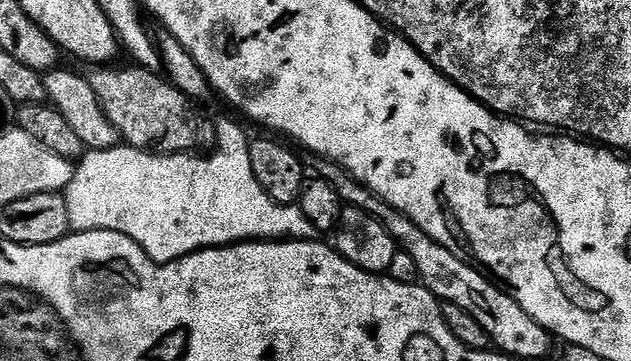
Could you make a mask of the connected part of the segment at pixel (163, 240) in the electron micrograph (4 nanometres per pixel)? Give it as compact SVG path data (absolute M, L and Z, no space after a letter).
M221 119L217 123L217 147L218 151L210 159L196 159L196 154L186 153L183 155L154 155L152 151L140 151L128 145L118 145L102 151L86 150L79 162L73 168L71 181L64 189L65 204L67 205L67 217L69 226L74 232L78 231L114 231L131 237L156 263L170 263L176 259L182 259L196 251L202 251L208 247L228 247L234 243L246 241L288 241L291 239L316 240L319 232L307 217L303 217L300 206L283 205L271 201L267 193L263 193L263 185L255 181L255 173L251 173L251 153L249 152L250 136L245 136L245 131L233 119Z

